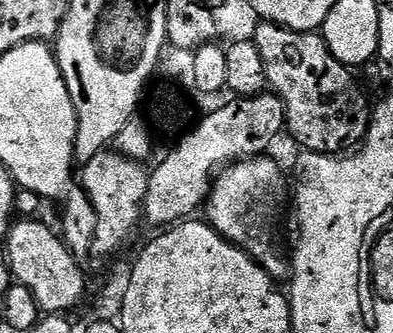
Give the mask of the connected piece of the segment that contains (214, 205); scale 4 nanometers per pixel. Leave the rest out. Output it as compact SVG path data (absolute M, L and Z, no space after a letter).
M270 156L259 158L245 158L242 162L231 163L227 168L219 171L218 177L211 183L210 193L206 203L207 221L223 238L233 242L235 246L246 251L250 257L260 263L261 268L277 280L287 279L290 274L290 262L287 257L272 254L272 241L276 234L276 213L280 210L280 193L284 190L285 171Z

